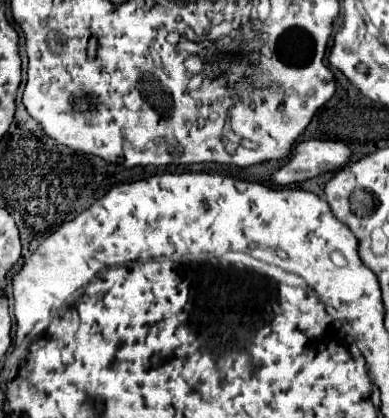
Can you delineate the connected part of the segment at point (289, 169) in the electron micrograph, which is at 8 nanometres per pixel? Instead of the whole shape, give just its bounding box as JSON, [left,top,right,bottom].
[271,140,351,186]

